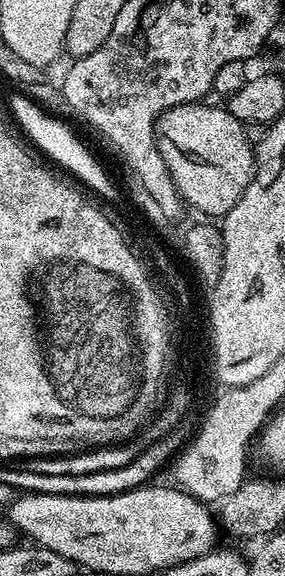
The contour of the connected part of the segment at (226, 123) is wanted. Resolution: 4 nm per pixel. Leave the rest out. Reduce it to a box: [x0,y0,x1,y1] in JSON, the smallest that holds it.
[154,102,254,218]

